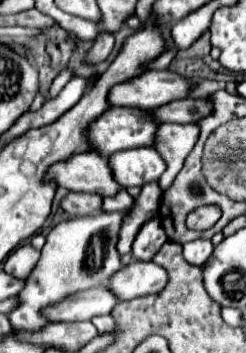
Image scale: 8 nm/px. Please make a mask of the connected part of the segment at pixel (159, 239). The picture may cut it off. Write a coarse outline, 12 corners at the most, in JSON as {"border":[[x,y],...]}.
{"border":[[147,220],[133,242],[133,258],[147,262],[167,242],[161,220]]}

